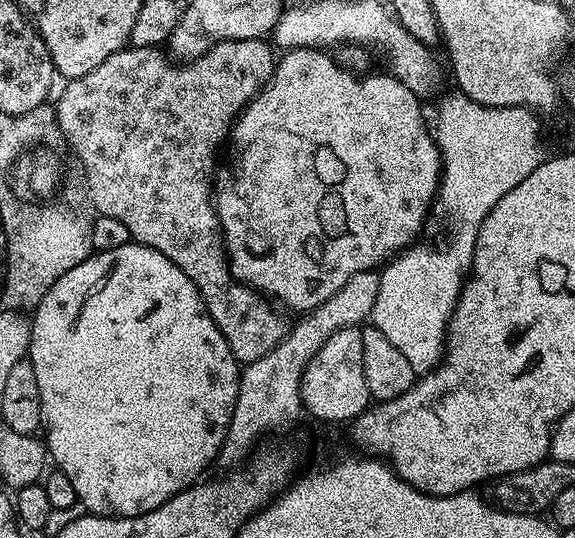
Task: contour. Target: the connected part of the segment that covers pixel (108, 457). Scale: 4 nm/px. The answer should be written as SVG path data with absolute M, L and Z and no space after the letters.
M129 242L126 246L118 246L118 250L106 250L105 252L98 252L86 257L81 264L74 266L74 270L62 274L62 278L58 278L58 282L54 282L54 286L50 286L50 290L44 295L42 302L31 313L30 327L32 330L32 339L28 342L26 356L33 364L34 375L38 382L38 394L41 395L42 440L46 445L46 452L50 457L51 463L53 460L56 463L53 465L55 465L58 471L66 474L66 478L70 478L70 483L74 486L74 494L76 495L79 507L85 513L93 516L141 516L147 512L153 512L154 509L165 504L170 498L174 498L179 492L184 491L186 488L191 488L193 484L197 483L205 475L205 473L203 474L204 467L211 460L215 461L219 457L220 447L224 444L224 439L226 438L228 427L234 414L234 402L238 398L238 386L240 385L242 368L241 365L237 364L234 354L226 342L226 338L222 338L222 330L218 330L214 318L210 318L210 314L206 310L206 306L202 302L202 298L198 294L194 282L190 282L190 278L186 278L186 274L182 274L182 270L178 270L170 262L170 258L166 258L166 254L158 254L158 250L147 248L144 244Z

